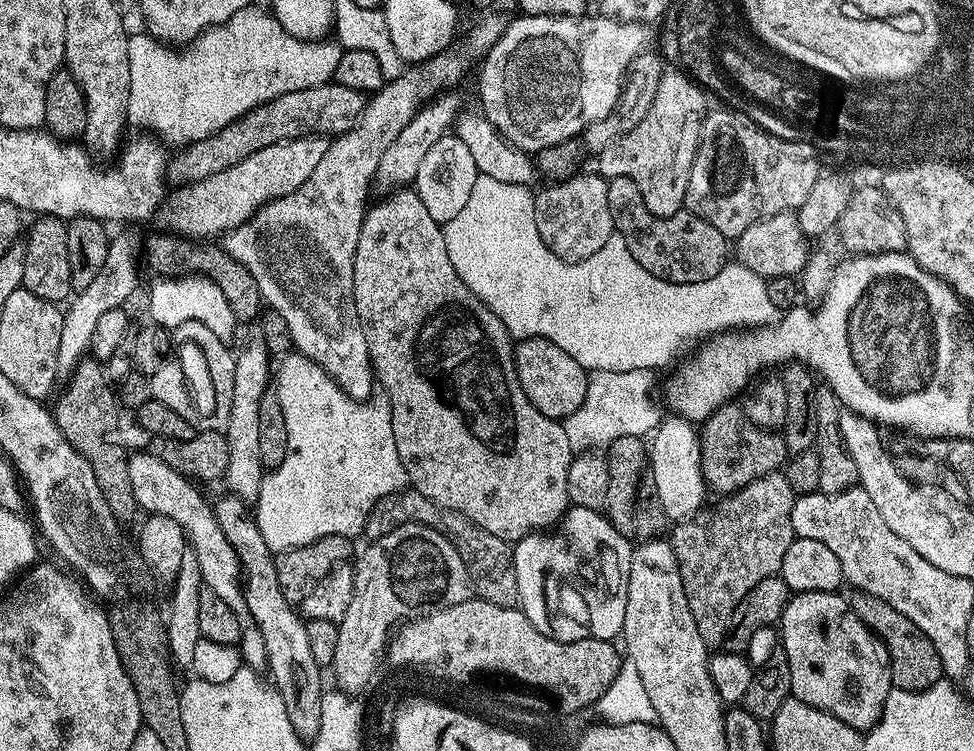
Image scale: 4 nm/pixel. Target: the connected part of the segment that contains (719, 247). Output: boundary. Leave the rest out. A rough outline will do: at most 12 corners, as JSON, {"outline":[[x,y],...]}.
{"outline":[[630,178],[608,181],[612,227],[650,274],[714,278],[730,240],[681,210],[655,216]]}

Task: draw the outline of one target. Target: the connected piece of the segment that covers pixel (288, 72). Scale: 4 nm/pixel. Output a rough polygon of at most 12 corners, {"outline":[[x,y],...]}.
{"outline":[[255,6],[183,50],[129,35],[128,120],[165,145],[327,84],[342,49]]}

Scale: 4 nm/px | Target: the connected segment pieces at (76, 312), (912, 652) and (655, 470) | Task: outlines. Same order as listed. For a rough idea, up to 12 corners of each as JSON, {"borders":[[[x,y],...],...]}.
{"borders":[[[113,239],[106,266],[64,312],[57,377],[89,355],[94,325],[135,288],[132,248]],[[856,590],[854,614],[884,643],[893,688],[921,692],[944,667],[890,602]],[[665,415],[650,474],[669,521],[705,507],[700,434]]]}

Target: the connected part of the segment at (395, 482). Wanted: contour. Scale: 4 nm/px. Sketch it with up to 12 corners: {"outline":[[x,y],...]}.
{"outline":[[279,361],[254,519],[274,554],[359,537],[408,484],[387,399]]}

